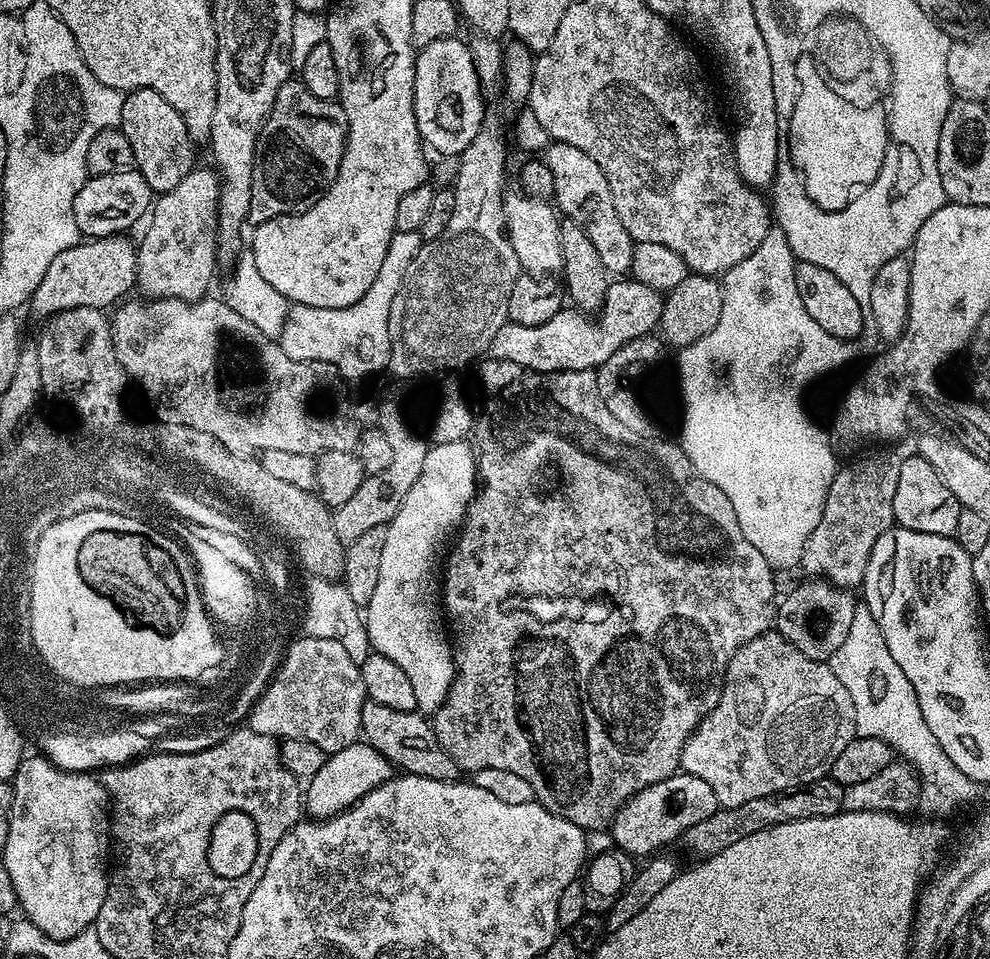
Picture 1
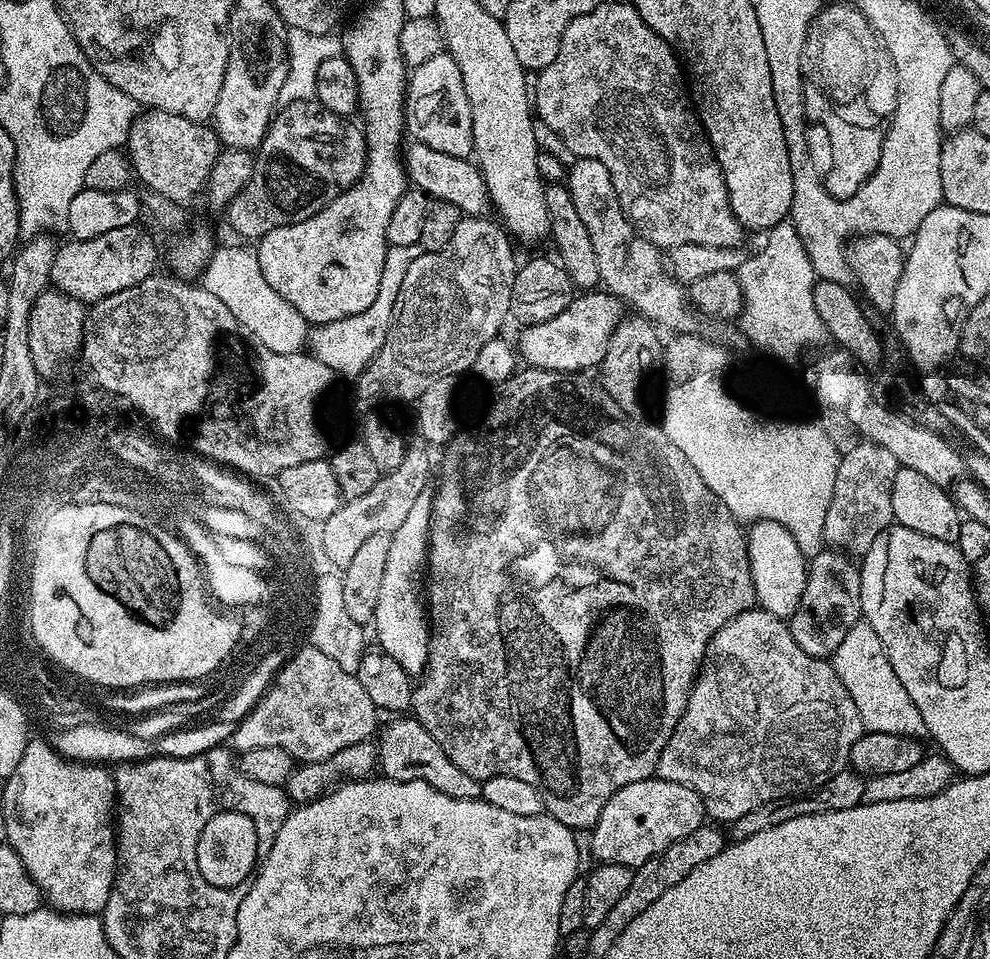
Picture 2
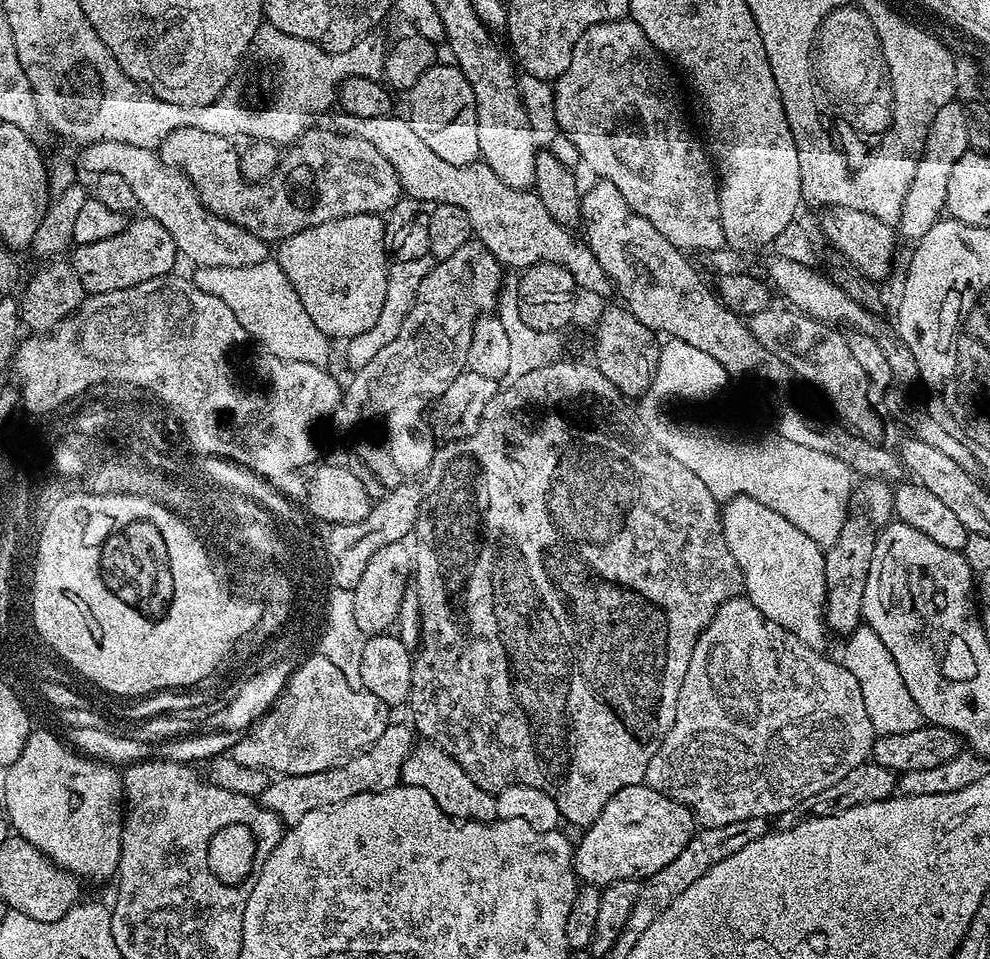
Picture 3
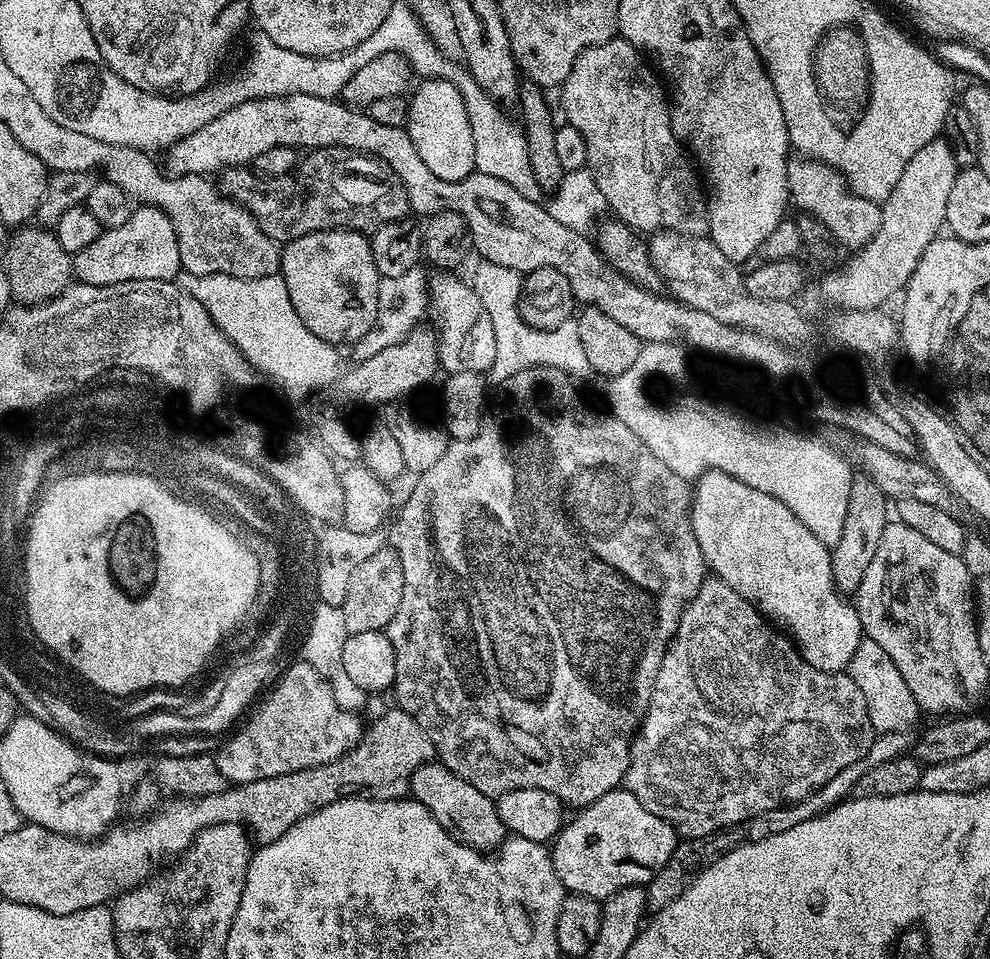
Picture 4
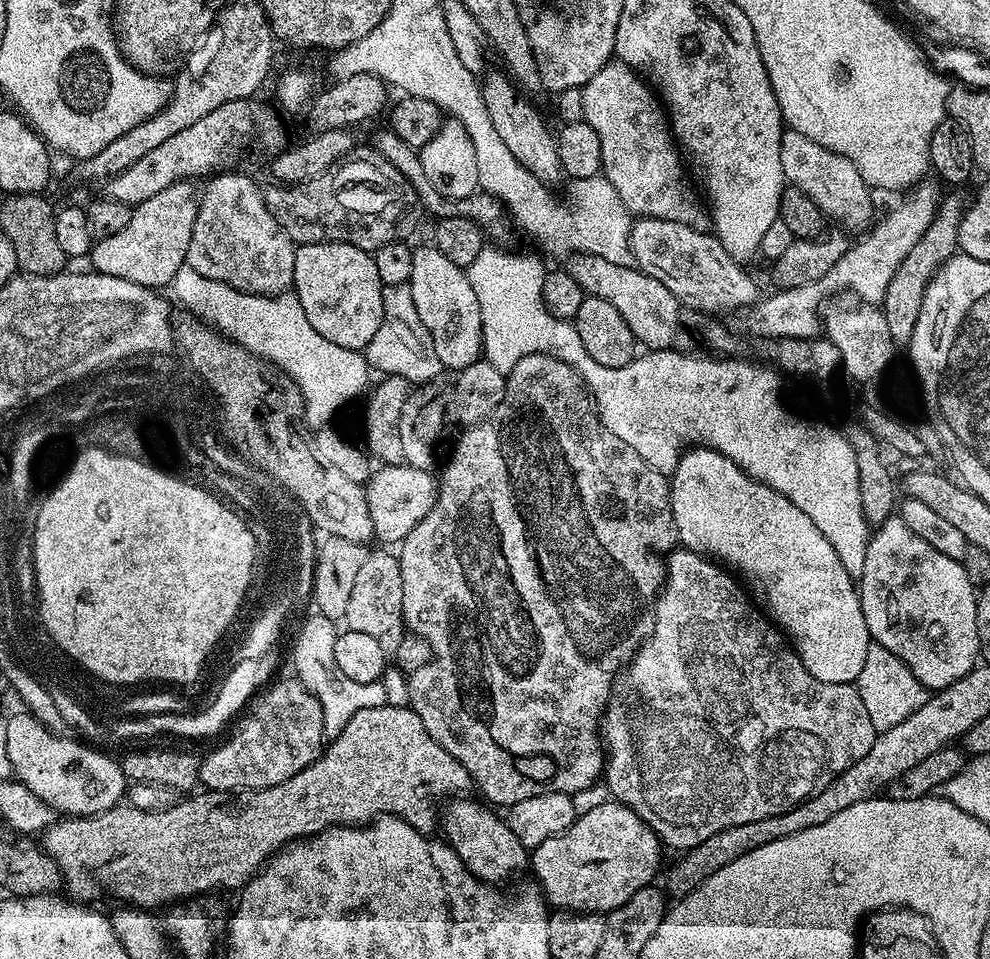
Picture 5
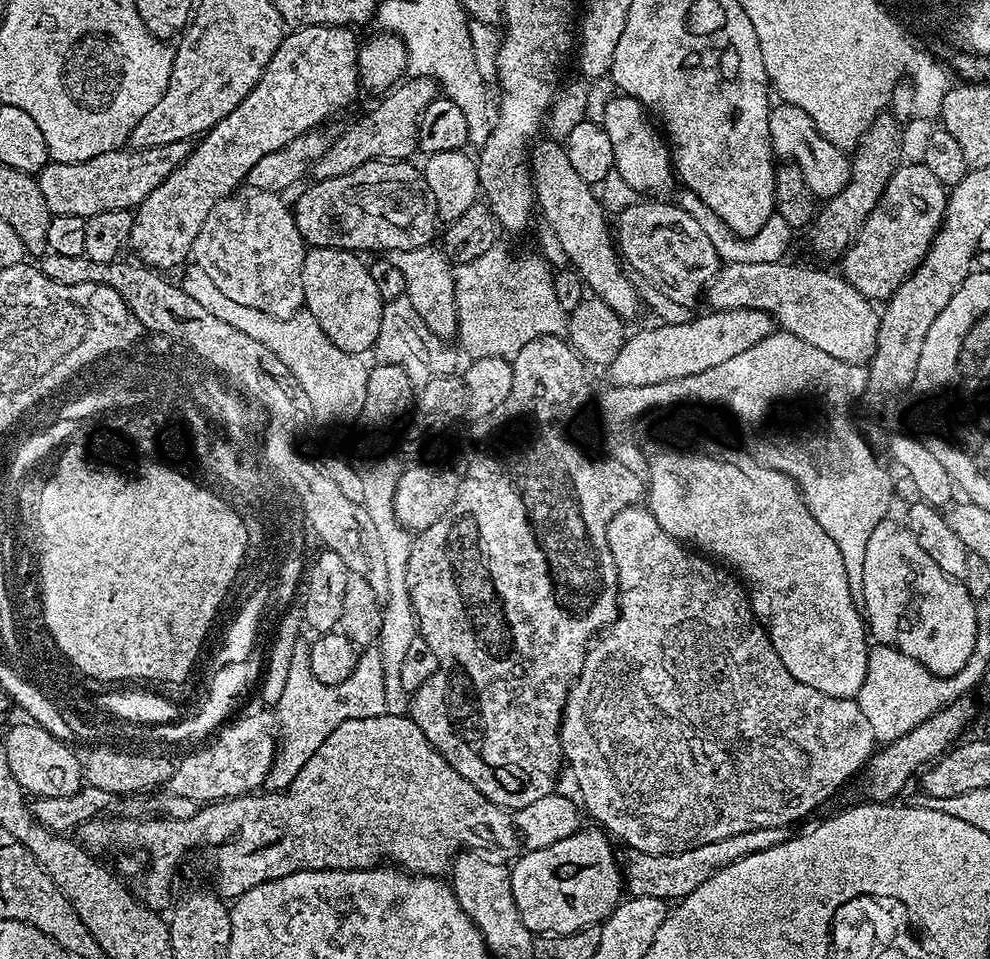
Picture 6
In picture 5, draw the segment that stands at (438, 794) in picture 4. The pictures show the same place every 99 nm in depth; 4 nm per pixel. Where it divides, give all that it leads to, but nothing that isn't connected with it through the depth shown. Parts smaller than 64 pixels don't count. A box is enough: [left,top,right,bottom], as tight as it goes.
[442,798,529,882]

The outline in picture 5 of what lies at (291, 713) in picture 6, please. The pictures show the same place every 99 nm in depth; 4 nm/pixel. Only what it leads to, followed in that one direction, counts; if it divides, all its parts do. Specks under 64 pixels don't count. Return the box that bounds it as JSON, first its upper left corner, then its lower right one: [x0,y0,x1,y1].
[292,614,385,726]

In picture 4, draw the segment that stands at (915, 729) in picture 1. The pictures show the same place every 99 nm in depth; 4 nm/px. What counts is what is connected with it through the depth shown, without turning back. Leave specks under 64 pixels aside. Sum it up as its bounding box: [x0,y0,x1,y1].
[846,638,922,733]

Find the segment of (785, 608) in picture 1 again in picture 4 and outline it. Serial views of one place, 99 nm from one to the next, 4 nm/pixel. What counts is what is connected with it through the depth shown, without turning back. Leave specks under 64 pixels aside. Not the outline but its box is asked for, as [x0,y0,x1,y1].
[831,471,890,594]

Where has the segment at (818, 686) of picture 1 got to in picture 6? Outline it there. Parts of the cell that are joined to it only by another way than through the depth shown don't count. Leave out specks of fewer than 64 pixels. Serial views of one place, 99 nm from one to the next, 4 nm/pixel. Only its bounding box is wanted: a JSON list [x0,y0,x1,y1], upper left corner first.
[560,506,874,858]

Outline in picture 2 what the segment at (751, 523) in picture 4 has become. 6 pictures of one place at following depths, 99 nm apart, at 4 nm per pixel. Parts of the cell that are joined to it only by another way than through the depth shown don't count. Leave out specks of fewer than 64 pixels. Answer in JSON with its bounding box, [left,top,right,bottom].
[746,520,809,618]

